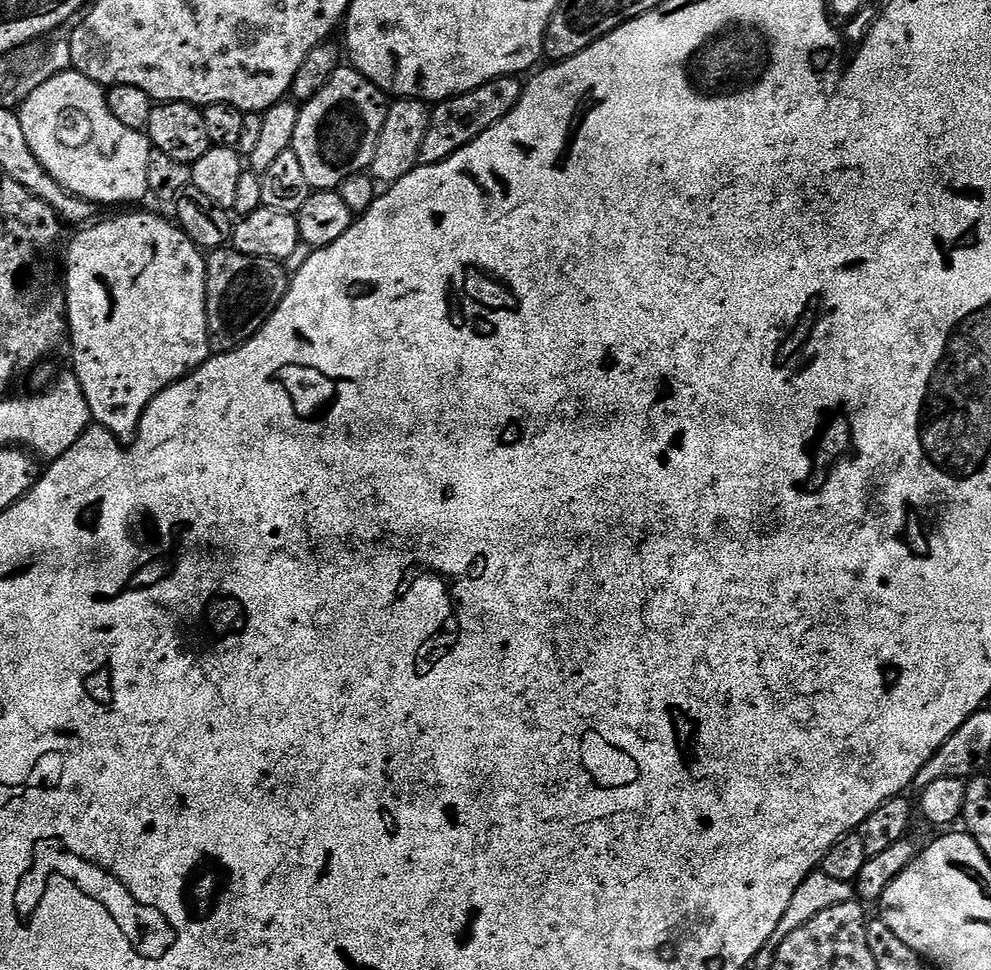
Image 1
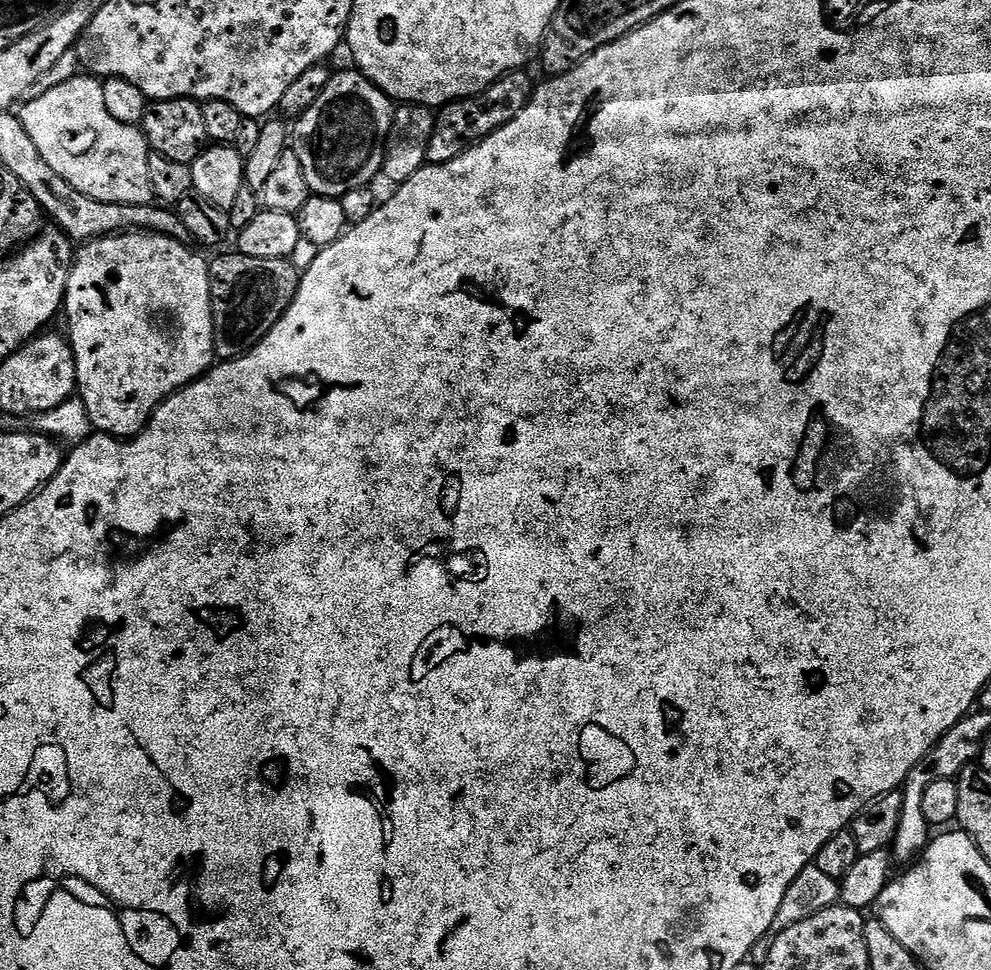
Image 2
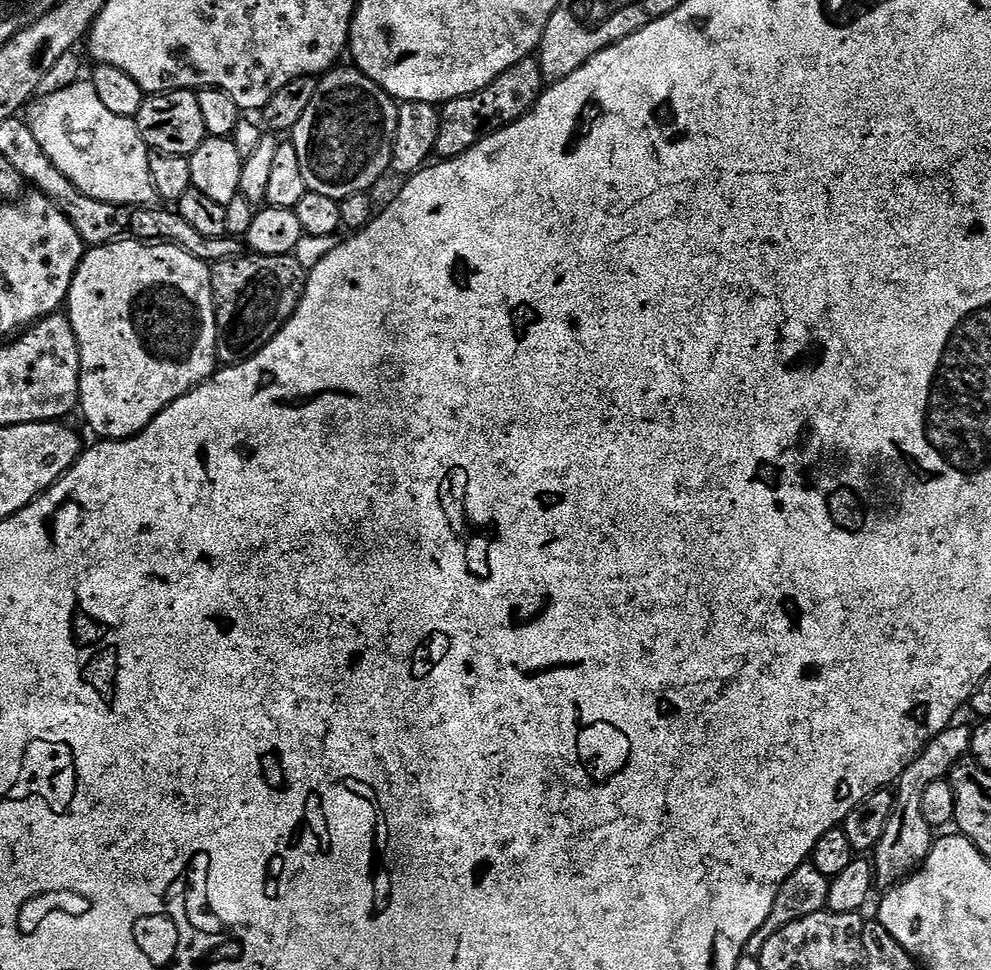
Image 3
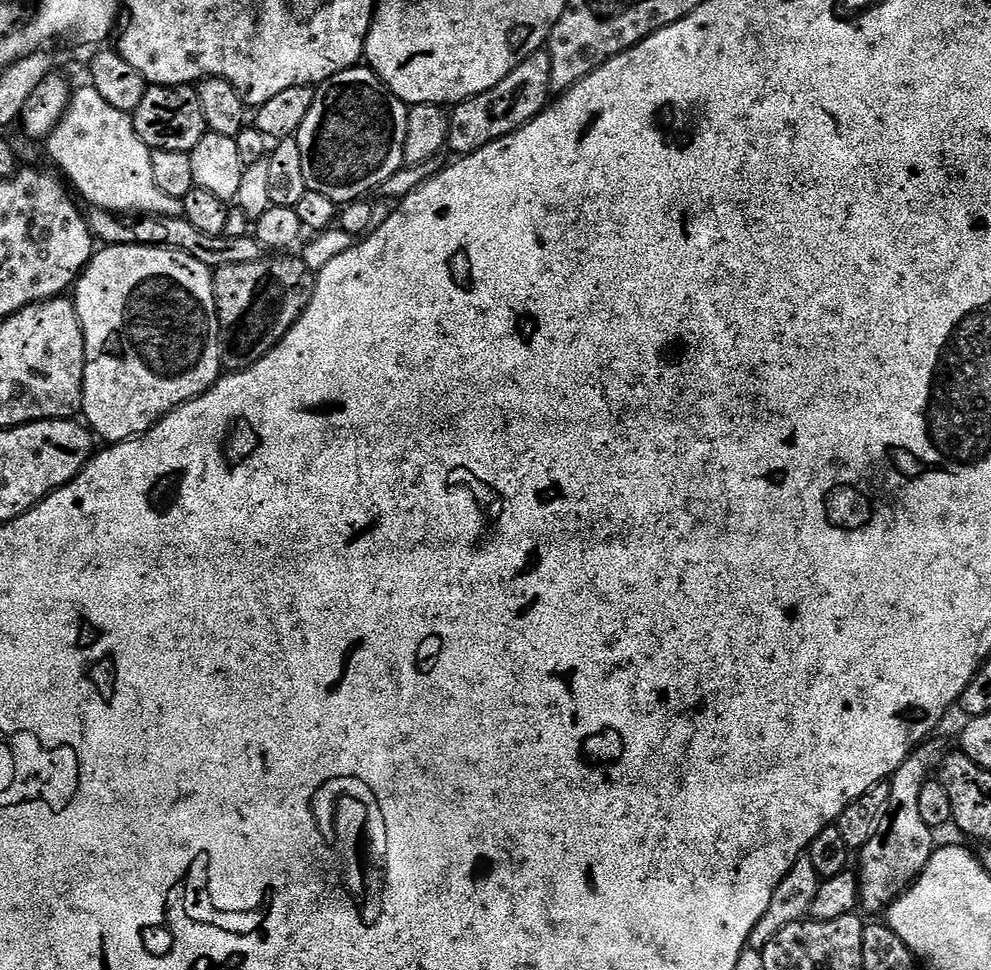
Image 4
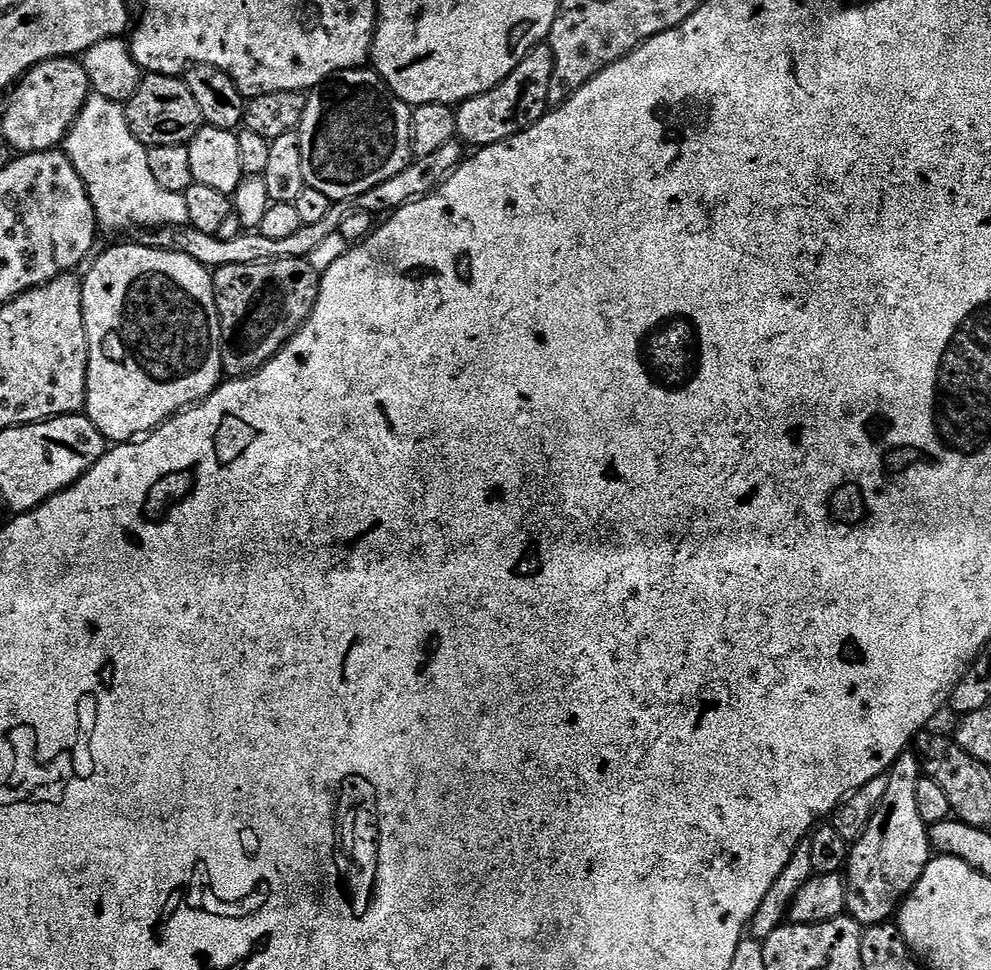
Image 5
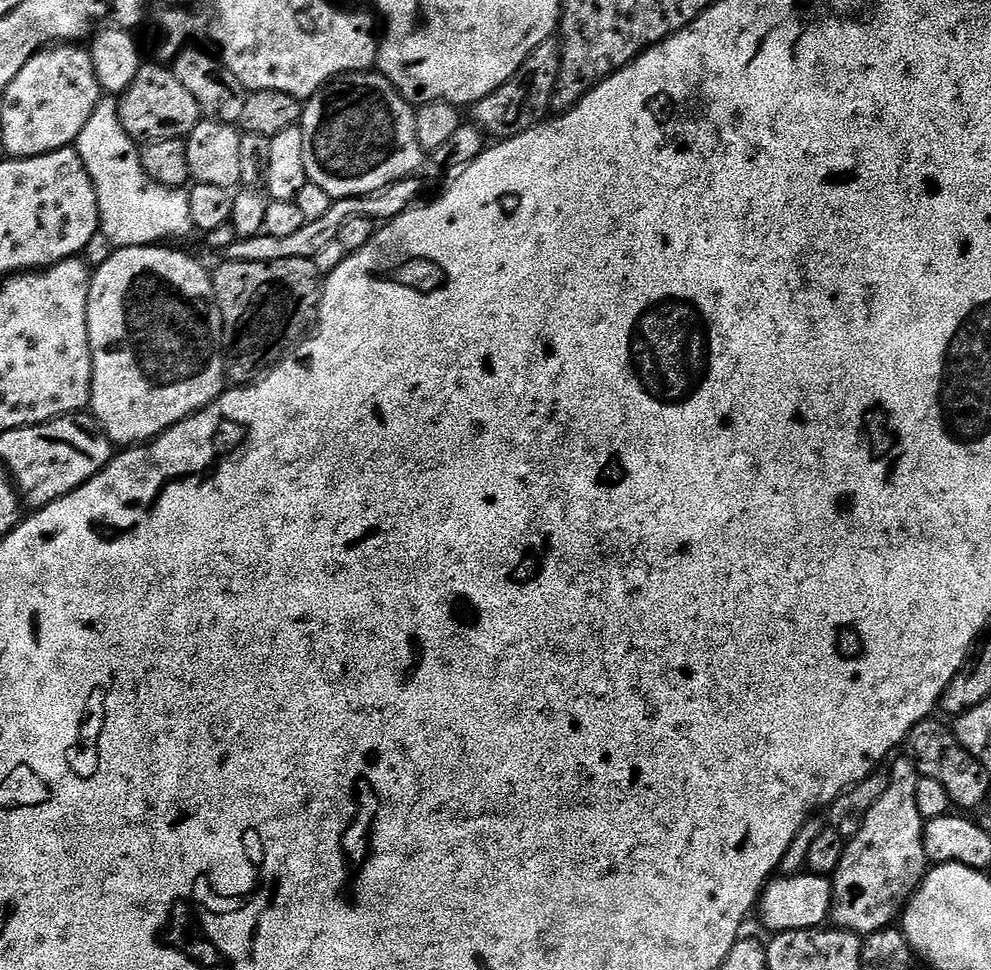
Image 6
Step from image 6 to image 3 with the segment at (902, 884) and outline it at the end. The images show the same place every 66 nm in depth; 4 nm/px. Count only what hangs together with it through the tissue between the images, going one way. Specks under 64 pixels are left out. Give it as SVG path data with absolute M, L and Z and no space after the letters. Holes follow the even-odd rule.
M953 723L951 728L942 730L927 744L906 766L898 781L898 789L895 793L896 805L890 814L890 822L874 849L874 867L876 869L876 884L882 886L895 886L909 874L923 864L930 854L934 843L934 829L922 818L922 794L926 786L930 786L932 780L947 777L952 767L961 763L972 751L972 728L969 725Z

